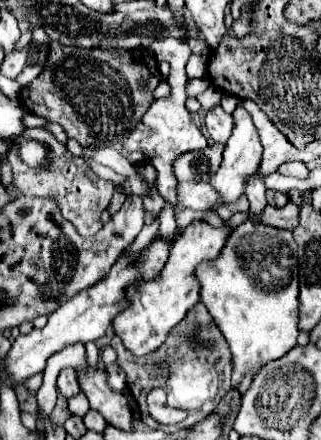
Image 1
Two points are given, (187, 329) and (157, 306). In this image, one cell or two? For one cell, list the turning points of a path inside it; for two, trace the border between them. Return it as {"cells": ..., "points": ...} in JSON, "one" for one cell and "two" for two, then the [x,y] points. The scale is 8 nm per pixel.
{"cells":"two","points":[[112,335],[120,338],[122,344],[136,356],[147,356],[164,344],[171,331],[201,301]]}

